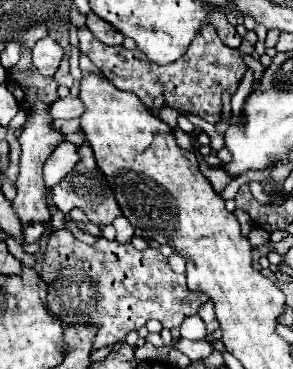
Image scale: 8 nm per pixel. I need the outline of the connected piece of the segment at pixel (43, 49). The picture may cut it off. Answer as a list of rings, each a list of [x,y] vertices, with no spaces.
[[[50,36],[42,38],[32,48],[32,62],[38,68],[38,72],[42,72],[44,76],[54,76],[54,72],[60,66],[62,56],[64,56],[64,50]]]

